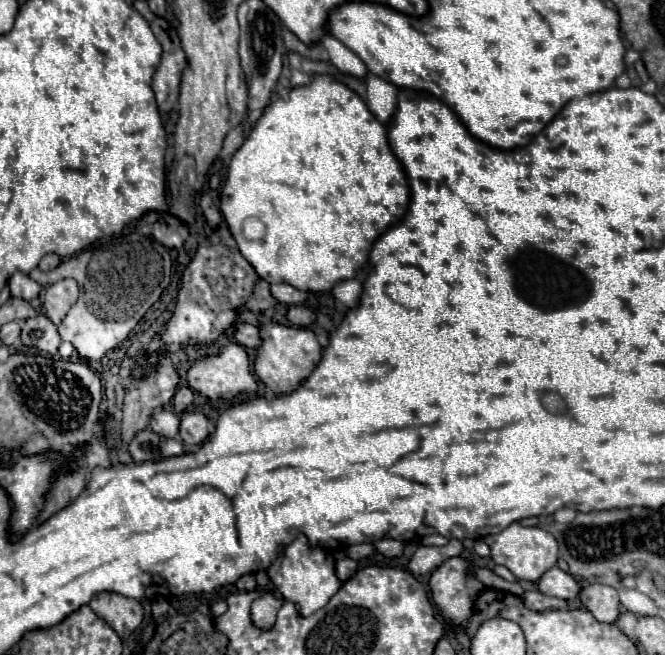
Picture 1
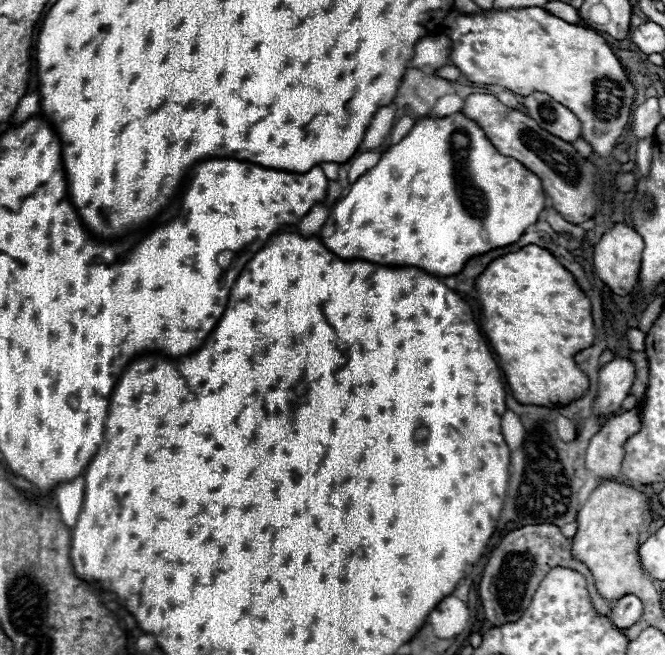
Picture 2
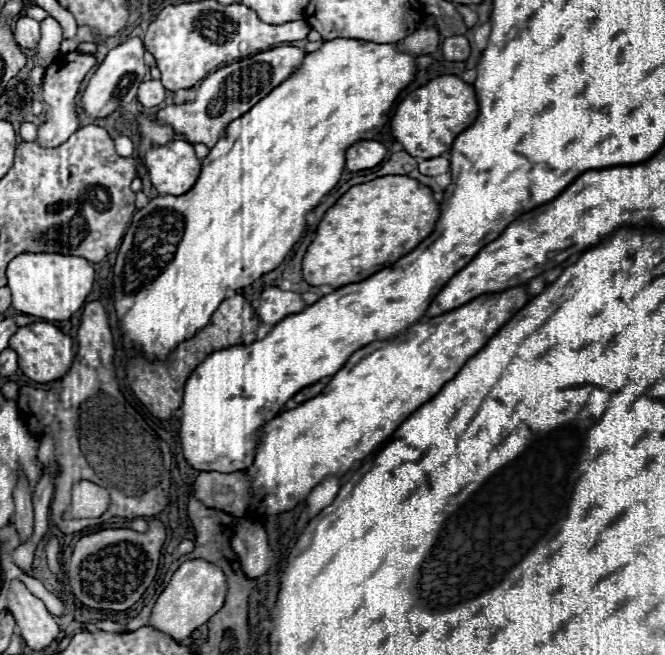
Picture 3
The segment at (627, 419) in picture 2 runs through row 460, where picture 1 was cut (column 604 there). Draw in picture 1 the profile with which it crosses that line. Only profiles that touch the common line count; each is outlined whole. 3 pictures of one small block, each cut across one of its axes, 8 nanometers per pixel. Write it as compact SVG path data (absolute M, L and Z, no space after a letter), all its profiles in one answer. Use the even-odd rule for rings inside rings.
M588 584L580 590L580 602L598 622L616 622L620 602L614 588L604 584Z

